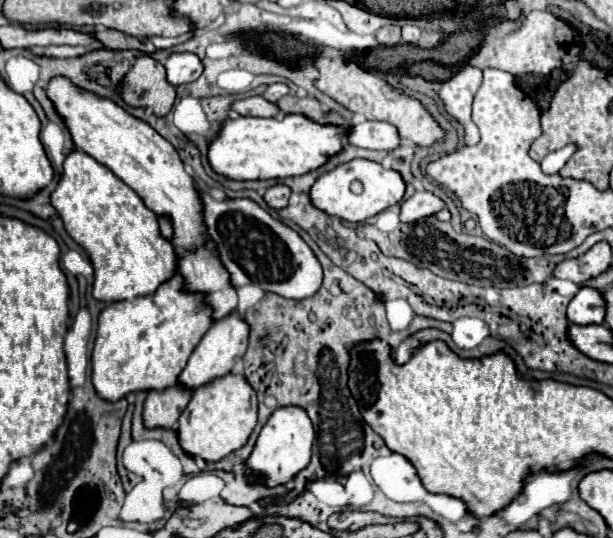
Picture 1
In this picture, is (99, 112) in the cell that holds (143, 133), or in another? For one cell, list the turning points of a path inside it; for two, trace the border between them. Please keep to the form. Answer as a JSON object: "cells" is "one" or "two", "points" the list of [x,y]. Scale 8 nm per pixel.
{"cells":"one","points":[[133,134],[108,122]]}

